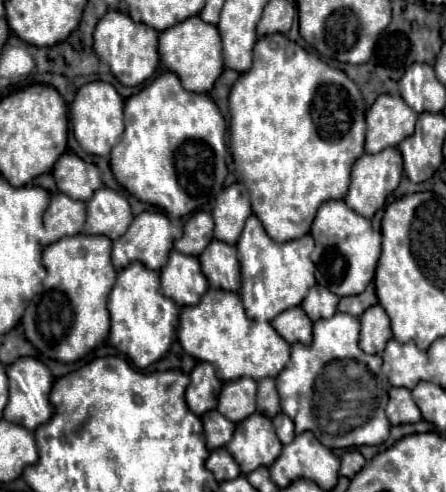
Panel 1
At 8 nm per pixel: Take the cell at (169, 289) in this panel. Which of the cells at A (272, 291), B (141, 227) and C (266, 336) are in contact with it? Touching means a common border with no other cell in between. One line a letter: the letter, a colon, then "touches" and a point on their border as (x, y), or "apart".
A: apart
B: touches (166, 259)
C: touches (198, 303)

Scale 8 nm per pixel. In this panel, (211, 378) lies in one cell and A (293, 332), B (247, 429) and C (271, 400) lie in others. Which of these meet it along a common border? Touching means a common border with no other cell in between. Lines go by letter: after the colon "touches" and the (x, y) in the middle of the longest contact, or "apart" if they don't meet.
A: apart
B: apart
C: apart

